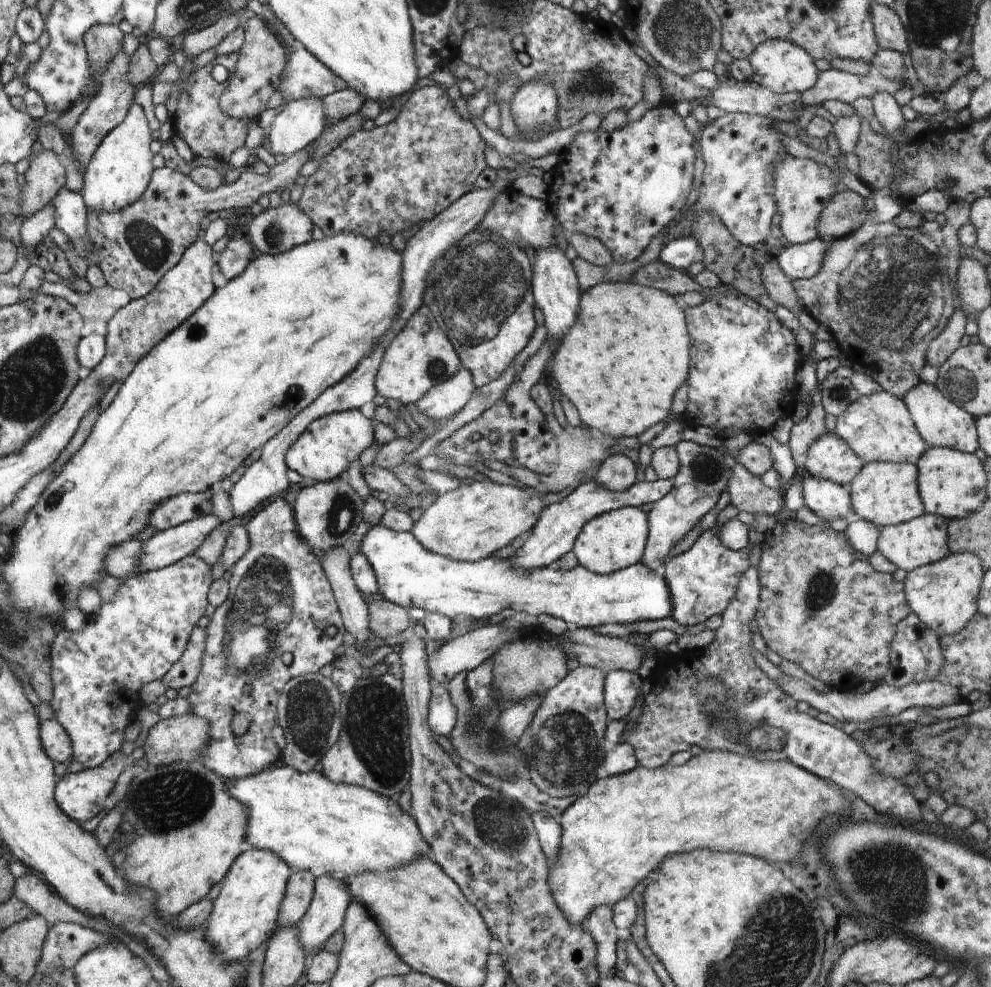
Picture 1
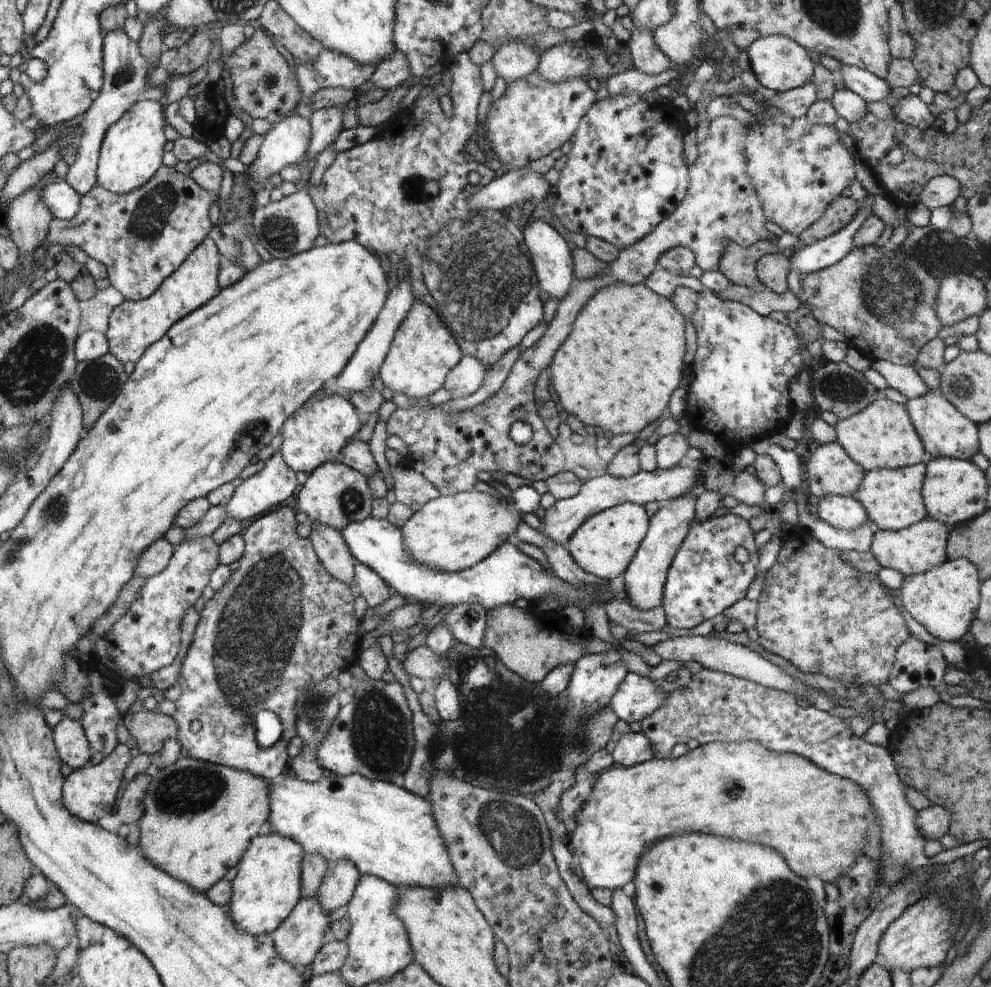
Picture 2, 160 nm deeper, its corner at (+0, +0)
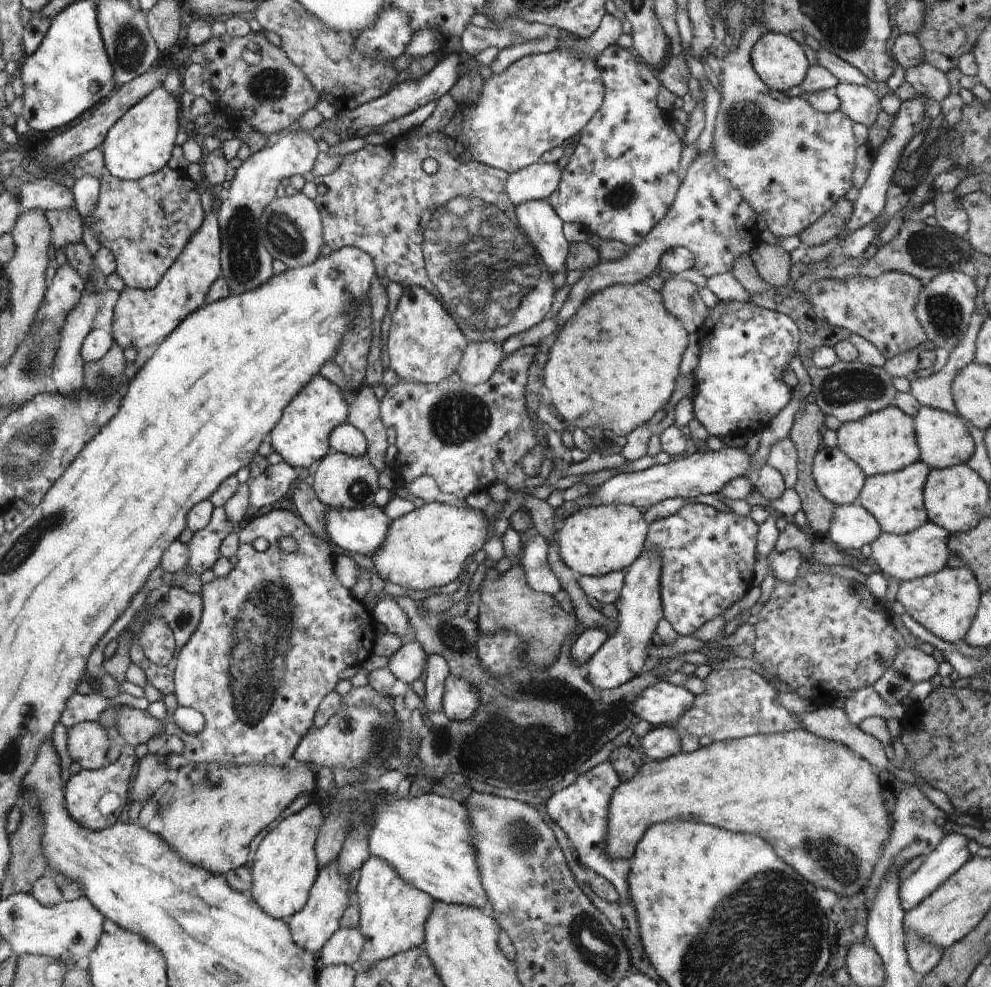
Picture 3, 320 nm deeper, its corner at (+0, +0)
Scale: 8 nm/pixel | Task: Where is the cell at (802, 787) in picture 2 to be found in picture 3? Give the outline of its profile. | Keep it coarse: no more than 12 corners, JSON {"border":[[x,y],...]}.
{"border":[[802,727],[646,760],[607,853],[672,818],[760,834],[816,888],[866,888],[884,774]]}

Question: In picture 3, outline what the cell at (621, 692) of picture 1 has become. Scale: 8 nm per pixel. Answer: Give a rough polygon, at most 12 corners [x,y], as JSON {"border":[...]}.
{"border":[[660,681],[633,703],[652,728],[674,725],[695,705],[686,687]]}

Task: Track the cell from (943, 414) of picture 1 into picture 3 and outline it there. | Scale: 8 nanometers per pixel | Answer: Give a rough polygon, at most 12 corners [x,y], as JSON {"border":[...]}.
{"border":[[921,406],[913,419],[931,470],[968,462],[975,444],[961,417]]}

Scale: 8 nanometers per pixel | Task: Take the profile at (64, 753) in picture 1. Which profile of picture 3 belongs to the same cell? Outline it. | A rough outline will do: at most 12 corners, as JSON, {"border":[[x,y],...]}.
{"border":[[97,721],[68,729],[69,754],[83,769],[108,766],[111,744]]}

